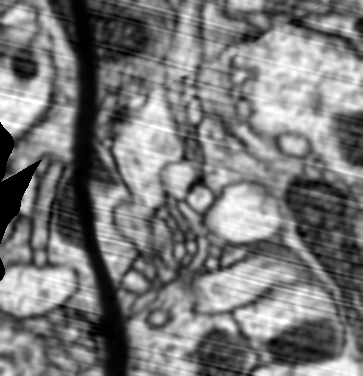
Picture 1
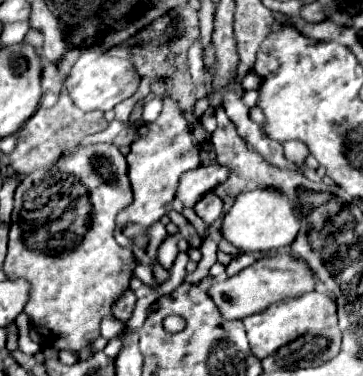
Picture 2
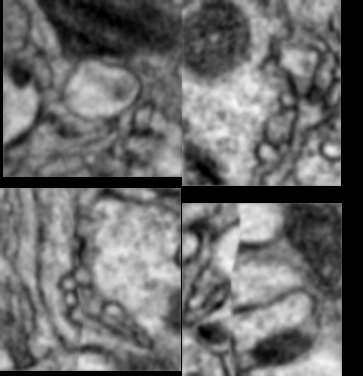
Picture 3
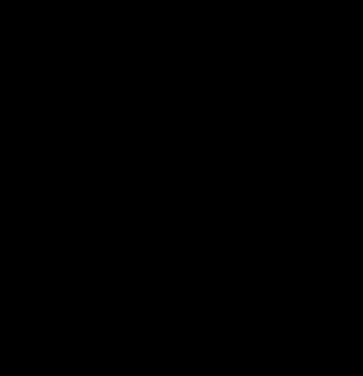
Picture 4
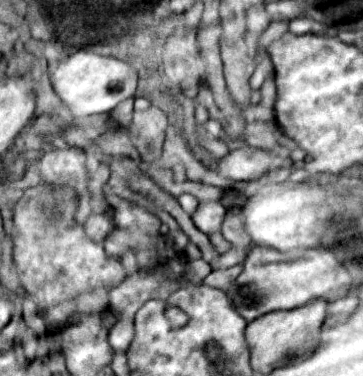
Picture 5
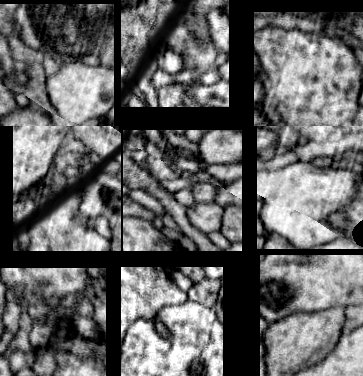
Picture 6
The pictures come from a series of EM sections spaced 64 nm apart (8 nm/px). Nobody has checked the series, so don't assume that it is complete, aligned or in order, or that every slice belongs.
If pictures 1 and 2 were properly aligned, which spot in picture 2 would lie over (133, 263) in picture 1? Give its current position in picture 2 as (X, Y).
(134, 271)

